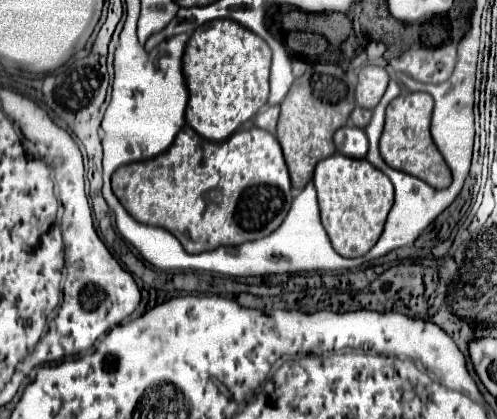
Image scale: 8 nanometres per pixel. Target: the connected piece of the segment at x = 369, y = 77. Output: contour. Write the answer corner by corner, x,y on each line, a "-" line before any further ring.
370,64
370,66
364,66
364,68
360,70
360,74
358,74
356,104
362,106
362,108
372,110
372,108
380,102
384,90
386,90
386,86
388,86
388,80
390,80
390,78
388,78
388,74
386,74
384,68
372,66
372,64

